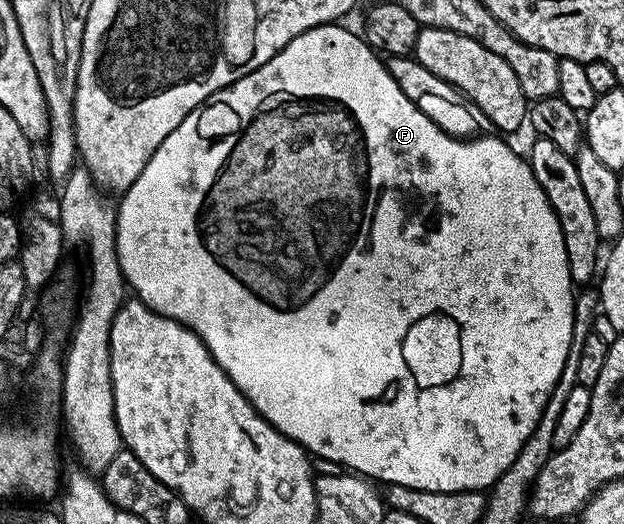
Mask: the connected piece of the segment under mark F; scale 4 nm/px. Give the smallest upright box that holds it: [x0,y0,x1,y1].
[116,23,576,493]

